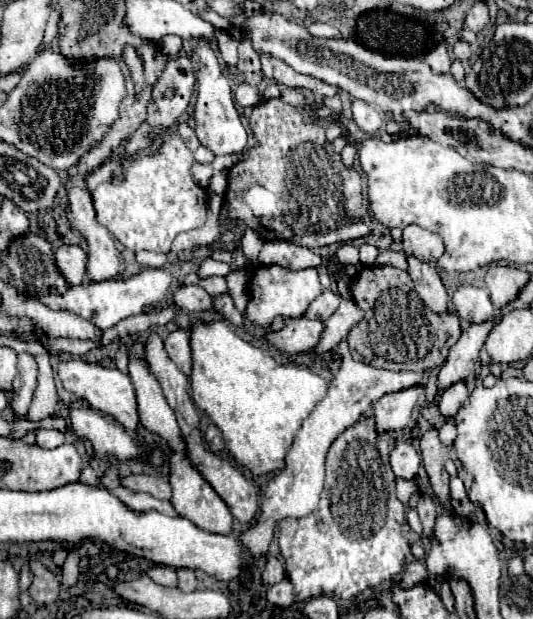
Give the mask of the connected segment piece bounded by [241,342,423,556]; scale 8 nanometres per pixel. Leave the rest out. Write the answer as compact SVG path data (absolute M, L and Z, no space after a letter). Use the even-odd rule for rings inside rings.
M341 342L337 352L343 356L343 362L341 362L339 372L335 374L335 378L329 384L327 396L313 408L309 418L303 422L301 430L297 432L297 436L293 440L293 446L289 448L289 452L285 456L285 462L287 462L285 468L269 482L269 486L265 490L257 522L241 536L241 542L245 544L245 548L253 556L263 556L267 552L267 548L271 544L271 538L273 538L275 524L281 518L303 518L303 516L309 516L315 510L315 506L319 504L319 496L323 492L325 456L327 456L327 450L329 450L331 442L345 428L359 422L361 416L365 412L369 412L371 406L383 394L399 392L407 386L423 384L423 378L417 372L391 372L391 370L375 368L371 364L353 360L349 350L347 350L347 342Z

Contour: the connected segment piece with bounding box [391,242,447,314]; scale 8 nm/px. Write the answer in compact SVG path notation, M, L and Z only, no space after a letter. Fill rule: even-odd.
M393 242L391 248L407 258L407 264L409 264L407 272L413 278L415 290L417 290L419 298L425 302L425 306L431 308L433 312L439 312L439 314L447 312L447 290L441 282L439 270L433 264L415 258L413 254L405 254L405 250L399 242Z

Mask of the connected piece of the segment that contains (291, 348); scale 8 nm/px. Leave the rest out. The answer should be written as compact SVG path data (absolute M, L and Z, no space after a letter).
M303 316L287 320L287 326L281 332L267 334L267 340L281 352L305 354L317 346L323 330L325 330L323 320L309 320Z

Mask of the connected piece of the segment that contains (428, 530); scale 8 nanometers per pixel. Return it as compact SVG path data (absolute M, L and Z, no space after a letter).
M421 494L421 498L417 500L415 510L417 510L419 520L423 524L423 534L431 538L433 536L433 526L435 526L435 516L437 516L437 500L435 500L435 496Z

